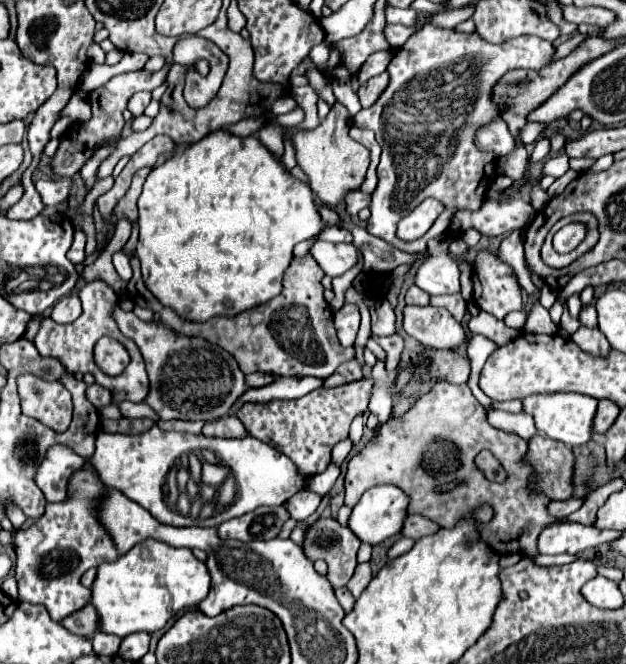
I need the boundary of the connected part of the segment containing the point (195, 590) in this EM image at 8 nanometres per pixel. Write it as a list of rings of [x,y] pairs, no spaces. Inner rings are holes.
[[[145,539],[117,561],[101,563],[91,587],[91,601],[99,613],[99,631],[125,637],[129,633],[153,633],[165,627],[171,611],[191,607],[207,597],[211,577],[207,565],[191,549],[171,547],[157,539]]]

